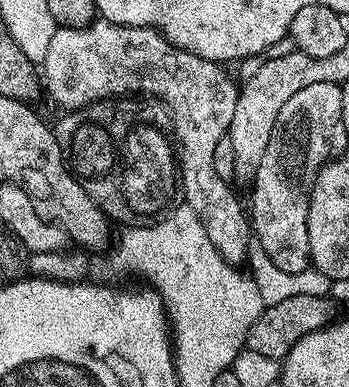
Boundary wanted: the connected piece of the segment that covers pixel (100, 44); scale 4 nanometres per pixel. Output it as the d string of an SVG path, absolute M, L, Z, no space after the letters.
M97 19L92 24L82 27L81 29L62 29L57 28L54 39L50 39L50 47L46 47L46 55L42 62L42 81L46 86L46 93L53 97L58 104L61 105L61 110L73 111L76 106L84 105L84 101L92 100L95 96L104 96L104 93L112 93L115 90L130 90L130 89L143 89L151 90L154 93L160 94L161 97L168 97L168 101L171 102L173 113L176 114L177 128L180 134L181 149L183 149L183 161L184 161L184 177L185 185L187 185L186 204L189 204L194 209L195 213L200 214L200 220L206 227L206 236L213 243L213 247L218 254L226 261L226 263L240 267L247 262L248 259L248 247L250 244L250 229L246 224L246 209L240 206L238 198L232 194L232 185L229 182L223 181L218 175L218 171L214 171L214 149L218 145L218 139L228 136L228 128L230 127L230 119L234 119L234 103L238 99L240 90L237 82L232 82L228 78L228 73L223 64L211 61L210 59L202 59L198 55L194 55L190 51L185 49L179 49L177 45L171 45L163 35L157 30L149 27L143 29L142 27L130 27L129 25L119 25L118 23L110 23L103 19Z

